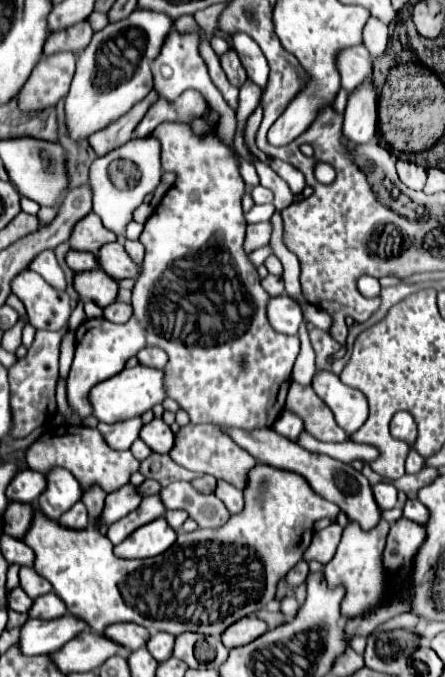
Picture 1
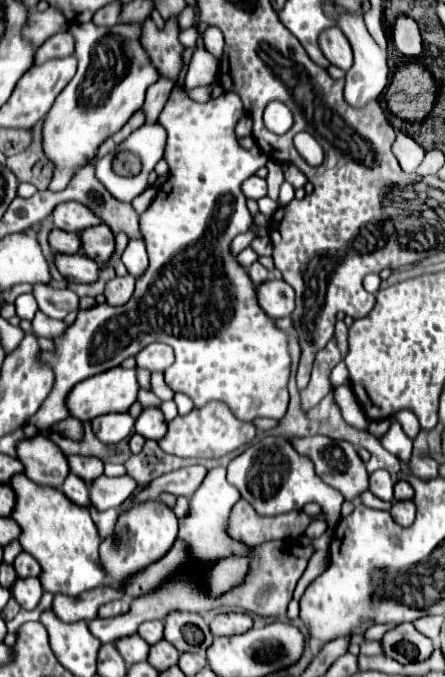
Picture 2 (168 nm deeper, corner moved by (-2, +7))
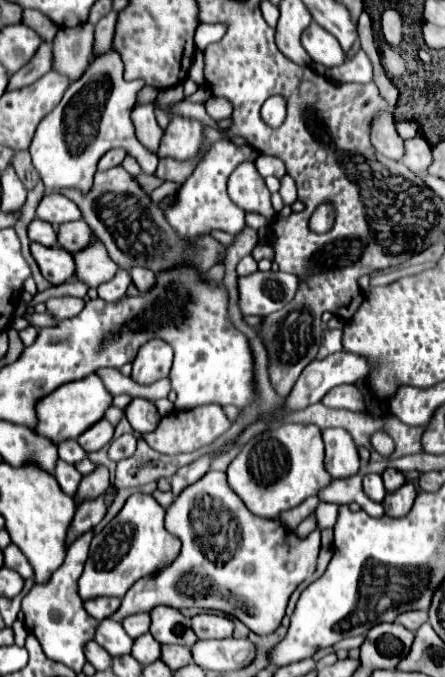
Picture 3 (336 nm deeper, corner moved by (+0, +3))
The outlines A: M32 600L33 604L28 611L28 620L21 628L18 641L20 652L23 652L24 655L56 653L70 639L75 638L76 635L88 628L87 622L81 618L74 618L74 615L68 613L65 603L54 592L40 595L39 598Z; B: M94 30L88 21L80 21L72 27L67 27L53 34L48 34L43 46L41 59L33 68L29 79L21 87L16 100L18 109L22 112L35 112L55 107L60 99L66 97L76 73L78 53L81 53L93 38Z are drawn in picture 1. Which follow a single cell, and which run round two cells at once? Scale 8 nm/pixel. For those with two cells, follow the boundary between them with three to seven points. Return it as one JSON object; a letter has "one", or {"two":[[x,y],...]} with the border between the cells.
{"A":{"two":[[67,613],[57,618],[28,618]]},"B":{"two":[[77,54],[73,51],[60,51],[42,56]]}}

